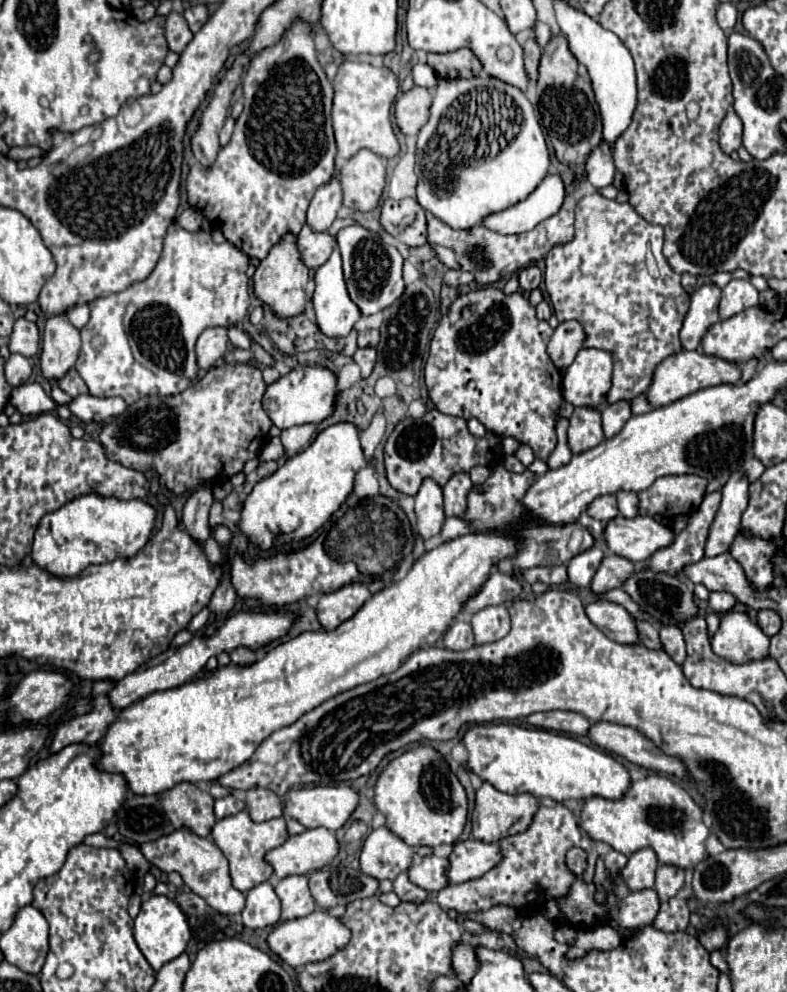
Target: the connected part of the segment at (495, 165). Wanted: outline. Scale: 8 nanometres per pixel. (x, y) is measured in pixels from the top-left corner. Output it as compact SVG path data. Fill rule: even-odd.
M494 77L440 79L430 119L418 133L416 157L420 179L416 199L422 209L428 209L452 229L472 229L490 213L498 213L526 199L548 175L550 167L546 139L532 103L518 87ZM454 169L456 177L450 179ZM430 181L442 191L434 191Z

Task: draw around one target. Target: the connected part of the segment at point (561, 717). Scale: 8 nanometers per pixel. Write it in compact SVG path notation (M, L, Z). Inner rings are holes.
M546 711L546 713L532 713L530 717L524 717L526 723L548 729L548 731L562 731L572 735L586 735L590 721L582 717L580 713L572 711Z

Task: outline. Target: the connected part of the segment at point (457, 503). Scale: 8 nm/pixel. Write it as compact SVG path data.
M454 473L444 489L444 511L448 517L464 517L466 511L466 495L472 487L468 473Z

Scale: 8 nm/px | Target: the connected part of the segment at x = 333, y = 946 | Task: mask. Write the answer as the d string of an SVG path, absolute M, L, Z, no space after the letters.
M318 909L306 917L294 919L294 921L282 921L280 925L276 925L270 931L270 935L266 939L270 951L276 953L290 967L302 967L306 963L324 961L330 955L334 955L338 949L346 947L348 941L350 941L350 931L336 917L328 915L322 909Z

